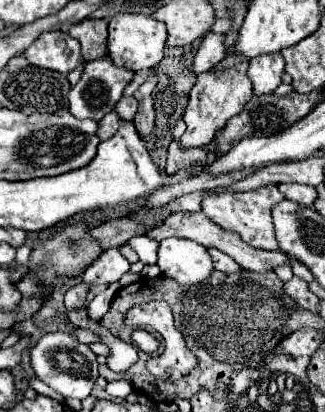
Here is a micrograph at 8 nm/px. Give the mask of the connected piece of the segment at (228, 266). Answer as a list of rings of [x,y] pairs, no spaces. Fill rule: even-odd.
[[[211,248],[209,254],[211,254],[213,264],[215,264],[215,268],[217,268],[219,272],[223,272],[223,274],[235,274],[235,272],[241,272],[241,266],[239,266],[233,258],[229,258],[227,254],[223,254],[223,252],[215,250],[215,248]]]

